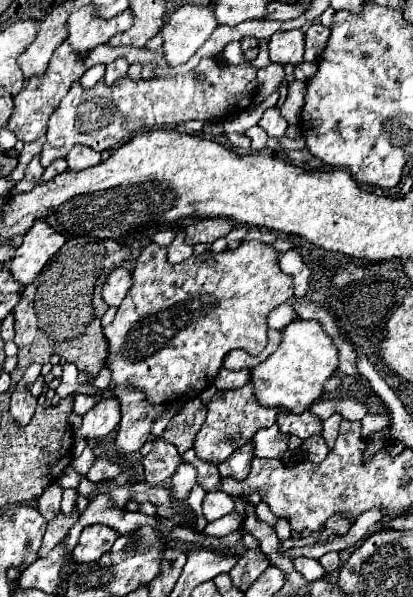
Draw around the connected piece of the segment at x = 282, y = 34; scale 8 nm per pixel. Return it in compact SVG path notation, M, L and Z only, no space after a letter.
M278 31L268 41L270 61L278 65L298 65L304 55L302 31Z

